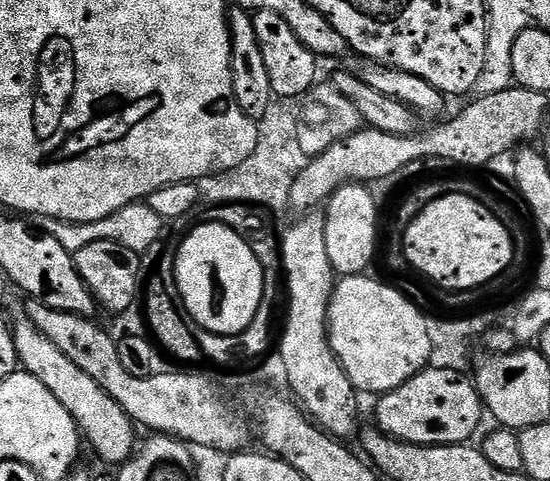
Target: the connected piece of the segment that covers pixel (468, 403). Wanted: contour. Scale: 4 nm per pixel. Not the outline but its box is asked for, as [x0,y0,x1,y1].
[375,365,485,447]

